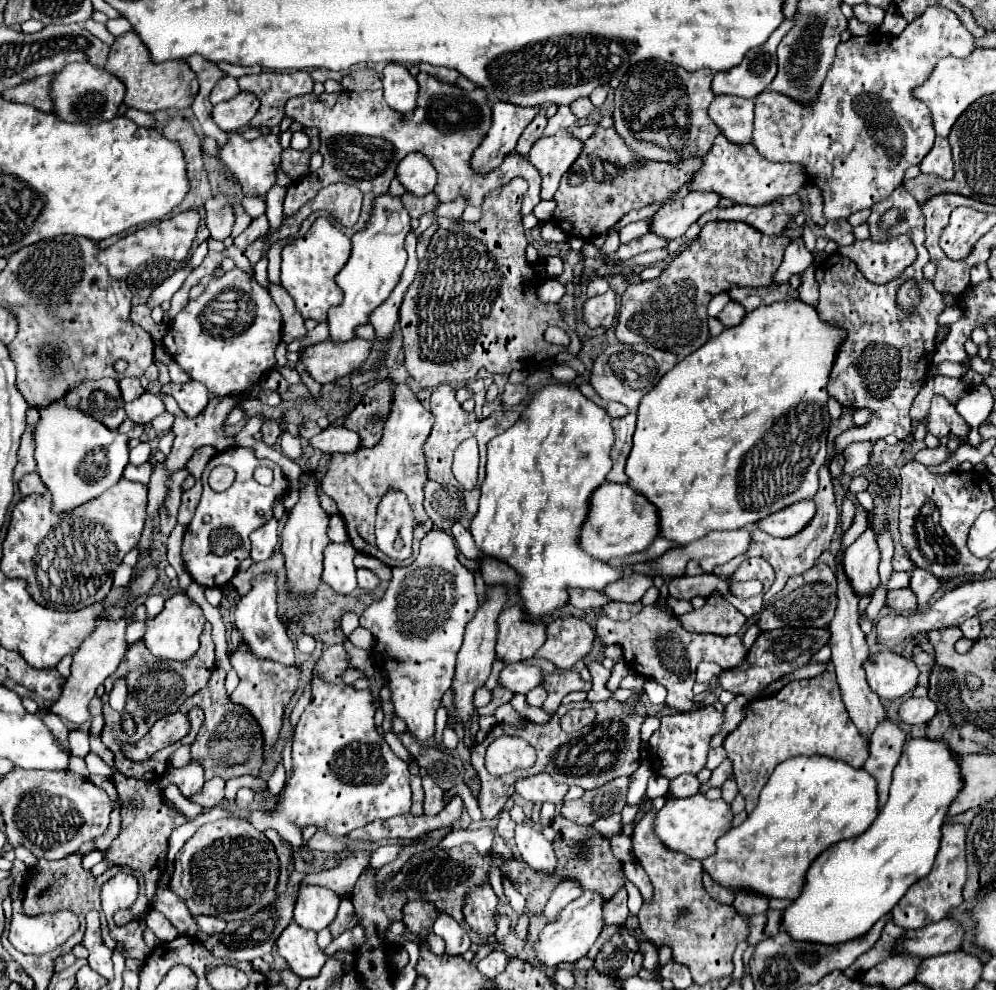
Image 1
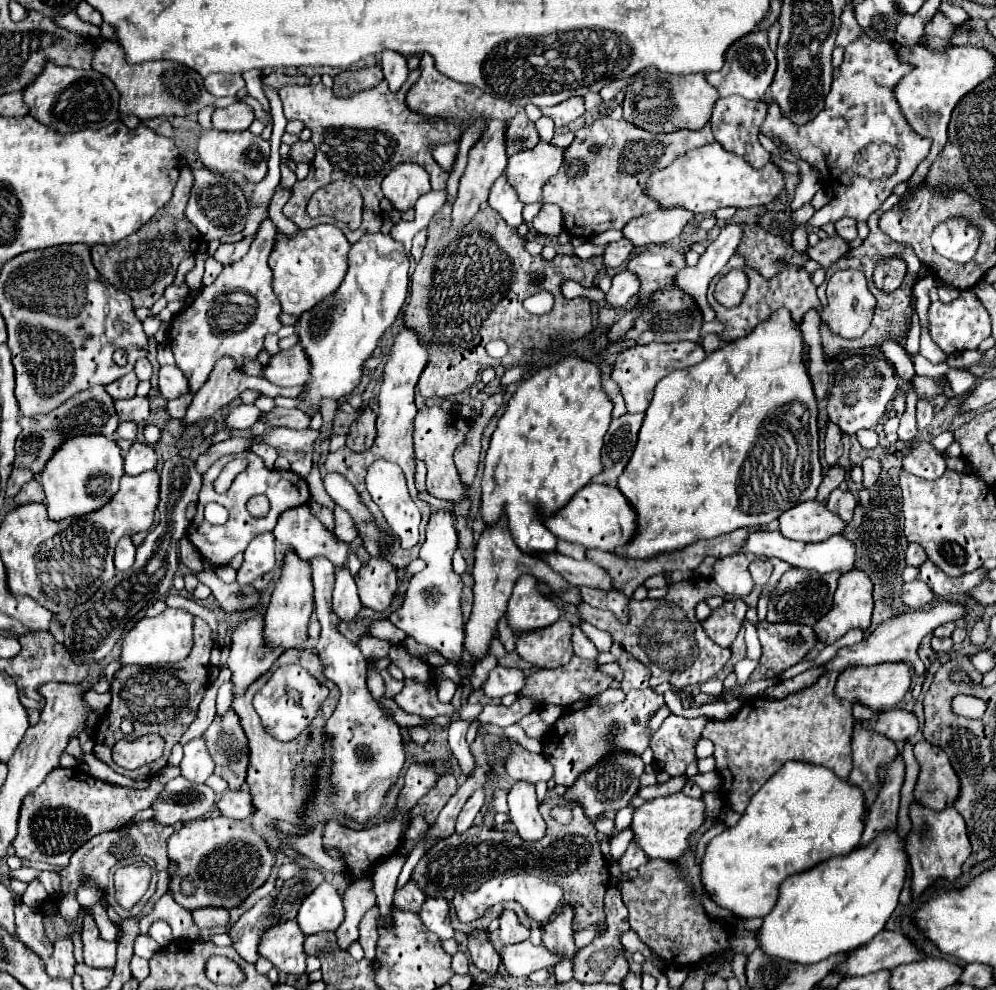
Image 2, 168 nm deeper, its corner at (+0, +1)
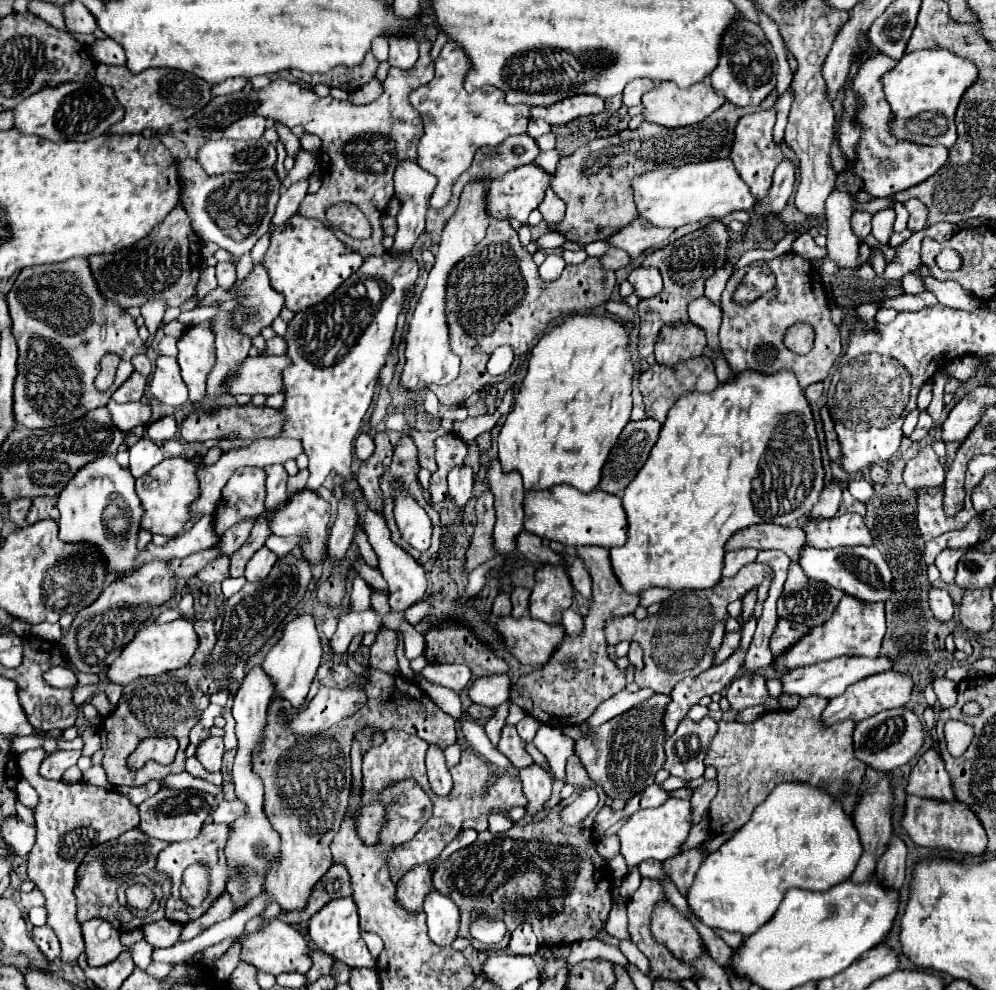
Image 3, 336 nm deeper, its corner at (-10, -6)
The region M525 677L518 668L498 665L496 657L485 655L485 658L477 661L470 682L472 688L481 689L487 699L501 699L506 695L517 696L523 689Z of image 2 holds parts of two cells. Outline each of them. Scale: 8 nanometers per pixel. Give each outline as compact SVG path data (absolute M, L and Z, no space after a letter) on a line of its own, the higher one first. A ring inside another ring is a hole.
M485 655L485 658L477 661L472 676L470 676L472 688L480 689L482 682L485 682L487 675L489 675L489 671L496 666L498 666L496 657L492 657L492 655Z
M501 665L489 671L489 675L482 682L482 693L491 698L503 698L506 695L518 695L523 689L525 675L518 668L507 668Z

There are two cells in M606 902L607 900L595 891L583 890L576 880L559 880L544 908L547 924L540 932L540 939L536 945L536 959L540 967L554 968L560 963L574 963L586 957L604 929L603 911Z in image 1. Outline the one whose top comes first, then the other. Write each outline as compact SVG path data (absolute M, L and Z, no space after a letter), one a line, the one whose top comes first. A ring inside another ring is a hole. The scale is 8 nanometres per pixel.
M563 878L559 880L557 886L553 888L550 899L545 905L544 915L546 921L551 922L557 918L559 911L567 906L571 901L577 899L583 893L582 886L576 880L570 878Z
M583 890L581 896L559 911L555 920L547 922L543 931L540 932L540 939L536 945L536 959L540 967L554 968L560 963L574 963L586 957L587 952L604 929L603 911L606 902L607 900L595 891Z

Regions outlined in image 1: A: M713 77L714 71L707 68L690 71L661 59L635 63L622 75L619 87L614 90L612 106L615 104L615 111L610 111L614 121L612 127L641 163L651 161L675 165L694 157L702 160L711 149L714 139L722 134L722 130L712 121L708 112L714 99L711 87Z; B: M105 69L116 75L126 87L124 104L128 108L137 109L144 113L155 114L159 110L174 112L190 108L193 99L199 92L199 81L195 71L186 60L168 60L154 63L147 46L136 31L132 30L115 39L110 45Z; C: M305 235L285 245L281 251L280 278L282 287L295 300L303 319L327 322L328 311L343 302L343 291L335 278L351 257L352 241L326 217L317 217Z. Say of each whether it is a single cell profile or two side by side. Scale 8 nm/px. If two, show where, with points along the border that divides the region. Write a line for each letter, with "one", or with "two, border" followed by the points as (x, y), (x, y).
A: one
B: one
C: one

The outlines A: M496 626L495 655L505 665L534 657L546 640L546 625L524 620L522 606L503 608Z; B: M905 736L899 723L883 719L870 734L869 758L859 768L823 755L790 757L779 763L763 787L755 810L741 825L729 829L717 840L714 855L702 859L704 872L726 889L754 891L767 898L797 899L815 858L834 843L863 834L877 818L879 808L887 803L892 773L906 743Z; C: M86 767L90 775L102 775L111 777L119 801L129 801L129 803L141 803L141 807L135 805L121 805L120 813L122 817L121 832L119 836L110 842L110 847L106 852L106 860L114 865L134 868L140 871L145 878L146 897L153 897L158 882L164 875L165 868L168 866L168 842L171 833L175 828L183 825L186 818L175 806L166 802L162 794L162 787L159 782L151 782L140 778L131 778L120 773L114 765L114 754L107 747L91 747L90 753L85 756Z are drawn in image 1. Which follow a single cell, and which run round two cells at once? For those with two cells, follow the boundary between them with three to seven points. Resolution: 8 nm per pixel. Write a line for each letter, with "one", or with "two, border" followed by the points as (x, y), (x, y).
A: one
B: two, border (863, 766), (875, 780), (878, 808)
C: two, border (90, 752), (94, 752), (104, 762), (110, 769), (111, 776)

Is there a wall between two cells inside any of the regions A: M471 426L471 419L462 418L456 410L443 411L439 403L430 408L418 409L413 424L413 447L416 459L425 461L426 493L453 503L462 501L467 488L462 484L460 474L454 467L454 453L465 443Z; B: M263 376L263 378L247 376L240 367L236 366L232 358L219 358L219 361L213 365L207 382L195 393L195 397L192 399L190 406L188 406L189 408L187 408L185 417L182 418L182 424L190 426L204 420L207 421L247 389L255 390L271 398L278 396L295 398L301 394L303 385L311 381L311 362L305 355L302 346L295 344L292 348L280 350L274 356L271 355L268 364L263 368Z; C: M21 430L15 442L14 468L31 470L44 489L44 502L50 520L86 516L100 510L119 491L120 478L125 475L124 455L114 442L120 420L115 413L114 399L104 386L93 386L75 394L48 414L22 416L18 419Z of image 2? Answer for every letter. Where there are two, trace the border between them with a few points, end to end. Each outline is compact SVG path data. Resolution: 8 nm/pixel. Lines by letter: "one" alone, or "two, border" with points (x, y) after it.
A: one
B: two, border (263, 378), (279, 386), (299, 385), (301, 387)
C: two, border (112, 438), (99, 434), (75, 434), (70, 436), (51, 455), (40, 474), (36, 476)

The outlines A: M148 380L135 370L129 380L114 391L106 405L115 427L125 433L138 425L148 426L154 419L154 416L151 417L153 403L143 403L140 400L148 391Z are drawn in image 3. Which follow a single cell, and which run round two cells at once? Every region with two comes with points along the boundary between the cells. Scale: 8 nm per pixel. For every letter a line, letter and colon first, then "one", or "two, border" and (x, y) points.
A: two, border (112, 397), (117, 402), (139, 400)

